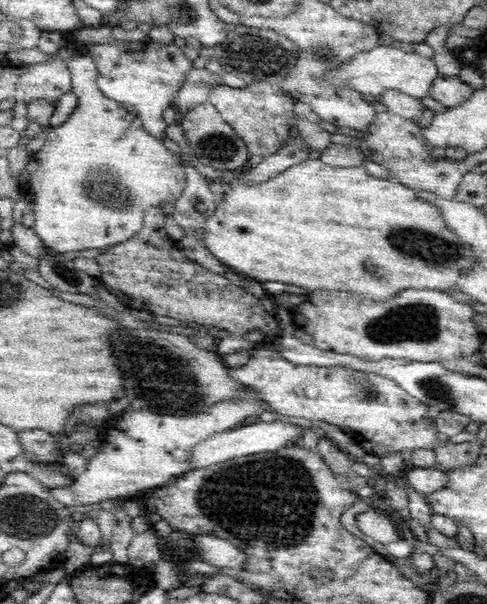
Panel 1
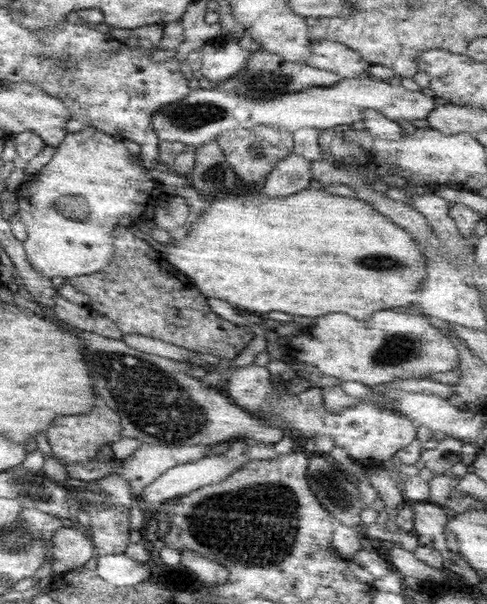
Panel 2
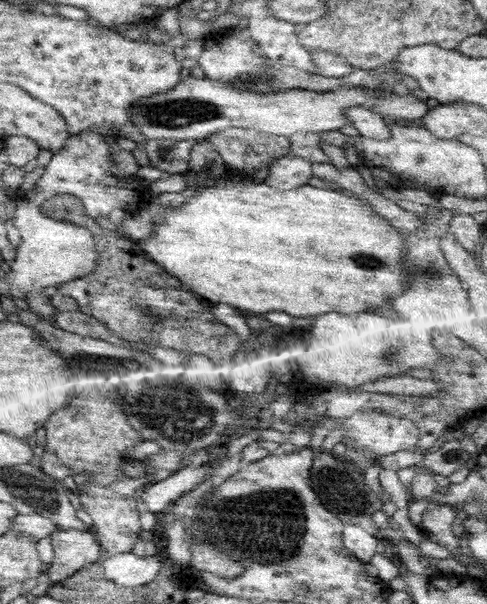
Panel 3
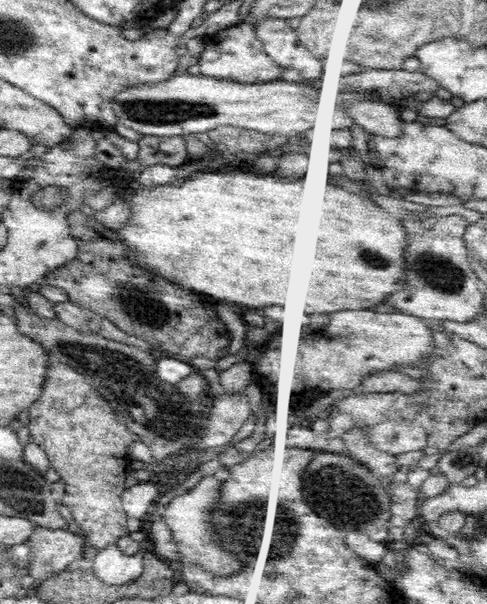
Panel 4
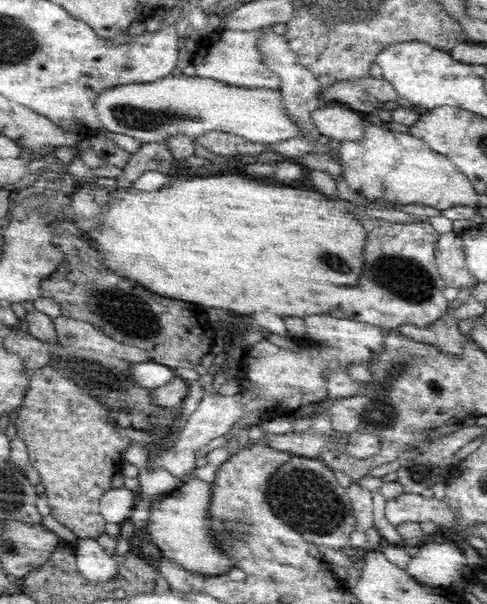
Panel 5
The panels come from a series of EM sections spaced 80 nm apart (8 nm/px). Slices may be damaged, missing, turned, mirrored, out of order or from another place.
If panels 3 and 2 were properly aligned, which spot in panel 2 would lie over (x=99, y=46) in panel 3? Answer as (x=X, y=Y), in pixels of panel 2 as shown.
(x=106, y=49)

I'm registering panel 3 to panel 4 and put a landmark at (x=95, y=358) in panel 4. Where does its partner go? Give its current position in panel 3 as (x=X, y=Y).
(x=104, y=369)

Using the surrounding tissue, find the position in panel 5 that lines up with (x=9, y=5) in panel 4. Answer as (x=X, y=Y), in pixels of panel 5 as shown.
(x=1, y=11)

